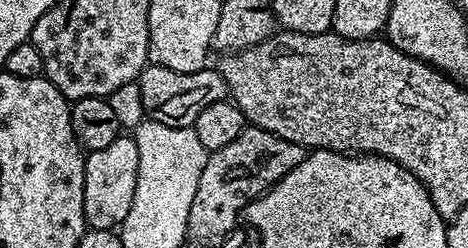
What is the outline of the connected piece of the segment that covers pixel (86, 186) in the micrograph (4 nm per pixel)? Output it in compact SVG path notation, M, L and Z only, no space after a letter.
M122 135L108 147L92 150L85 158L83 175L83 211L89 229L116 230L131 211L135 183L139 177L139 147L132 136Z

